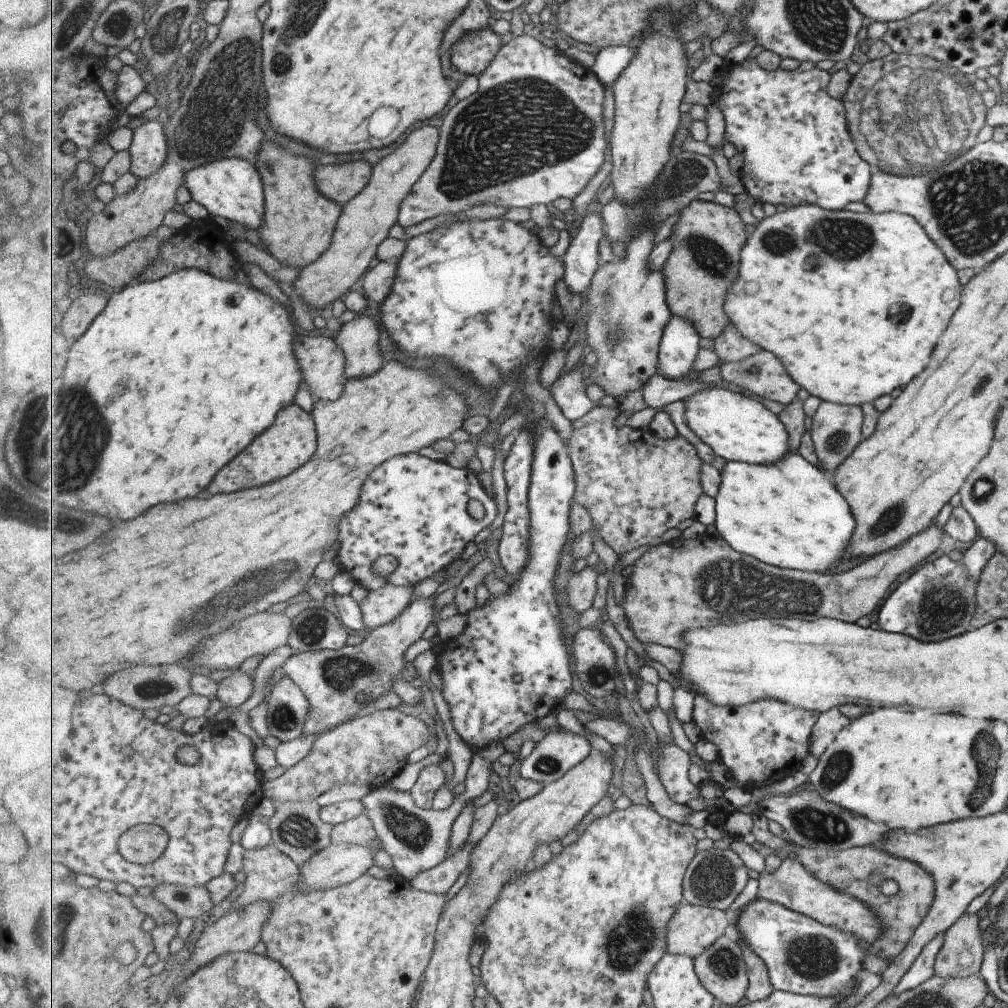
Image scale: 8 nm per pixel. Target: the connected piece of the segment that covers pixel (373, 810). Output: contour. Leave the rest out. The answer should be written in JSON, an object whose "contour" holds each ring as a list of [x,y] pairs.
{"contour":[[[390,785],[374,788],[362,799],[367,806],[367,814],[373,818],[385,850],[393,859],[394,866],[400,876],[408,880],[449,858],[454,825],[469,801],[464,792],[456,796],[452,806],[444,811],[424,809],[416,802],[413,791],[401,791]]]}

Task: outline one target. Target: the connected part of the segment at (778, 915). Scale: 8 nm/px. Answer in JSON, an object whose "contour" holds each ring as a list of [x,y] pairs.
{"contour":[[[762,896],[732,913],[733,923],[743,940],[767,962],[776,991],[825,997],[838,991],[858,988],[856,974],[862,968],[862,956],[870,952],[859,945],[861,938],[854,933],[823,925],[810,915],[788,908]]]}

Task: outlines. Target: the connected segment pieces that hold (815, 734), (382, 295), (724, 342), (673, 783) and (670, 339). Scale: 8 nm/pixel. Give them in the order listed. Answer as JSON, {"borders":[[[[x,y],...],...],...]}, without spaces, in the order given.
{"borders":[[[[830,709],[825,713],[820,713],[820,718],[816,720],[816,726],[812,728],[810,754],[819,757],[834,737],[850,724],[846,716],[840,714],[838,710]]],[[[380,261],[364,276],[363,287],[365,288],[365,294],[374,302],[378,302],[379,305],[384,304],[395,285],[398,271],[398,261]]],[[[730,323],[725,331],[715,340],[715,349],[722,362],[733,363],[743,361],[762,350],[760,345],[751,341],[734,323]]],[[[659,744],[657,750],[659,776],[670,796],[676,802],[687,805],[700,797],[701,786],[690,780],[688,772],[692,768],[693,756],[676,744]]],[[[673,315],[661,344],[661,370],[670,378],[682,378],[692,372],[702,350],[702,335],[690,319]]]]}

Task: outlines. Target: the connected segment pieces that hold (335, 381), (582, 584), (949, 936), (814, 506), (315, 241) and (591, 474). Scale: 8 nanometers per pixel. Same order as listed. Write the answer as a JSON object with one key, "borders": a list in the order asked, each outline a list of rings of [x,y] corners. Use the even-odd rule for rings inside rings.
{"borders":[[[[301,334],[297,336],[296,352],[301,367],[305,370],[304,382],[310,392],[322,401],[337,401],[342,398],[346,385],[349,383],[348,357],[337,339],[330,337]]],[[[598,567],[585,568],[576,576],[569,579],[567,594],[569,595],[569,604],[574,611],[580,615],[588,612],[595,606],[595,600],[599,591],[598,577],[602,568]]],[[[962,913],[950,928],[943,932],[943,943],[937,952],[934,972],[939,977],[967,977],[980,974],[982,954],[984,952],[982,941],[984,936],[980,932],[981,918],[976,913]]],[[[794,453],[774,464],[728,461],[722,472],[716,524],[734,548],[771,565],[815,573],[840,562],[854,532],[854,512],[818,466]]],[[[264,144],[257,167],[265,180],[266,206],[265,223],[258,230],[261,240],[267,247],[266,252],[279,260],[282,265],[298,268],[300,271],[321,259],[333,246],[337,226],[341,222],[344,206],[327,197],[317,188],[312,180],[312,160],[300,158],[300,172],[292,176],[294,164],[298,164],[296,156],[280,150],[276,144]],[[302,184],[302,190],[296,186]]],[[[606,398],[597,402],[596,408],[581,419],[572,422],[573,433],[569,440],[573,463],[577,472],[576,502],[585,506],[595,522],[593,532],[606,542],[618,555],[638,550],[642,546],[661,542],[662,536],[678,528],[684,520],[695,519],[696,504],[705,493],[701,468],[704,462],[694,444],[679,435],[672,440],[658,439],[647,427],[632,428],[628,425],[618,428],[616,420],[621,411],[616,402]]]]}

